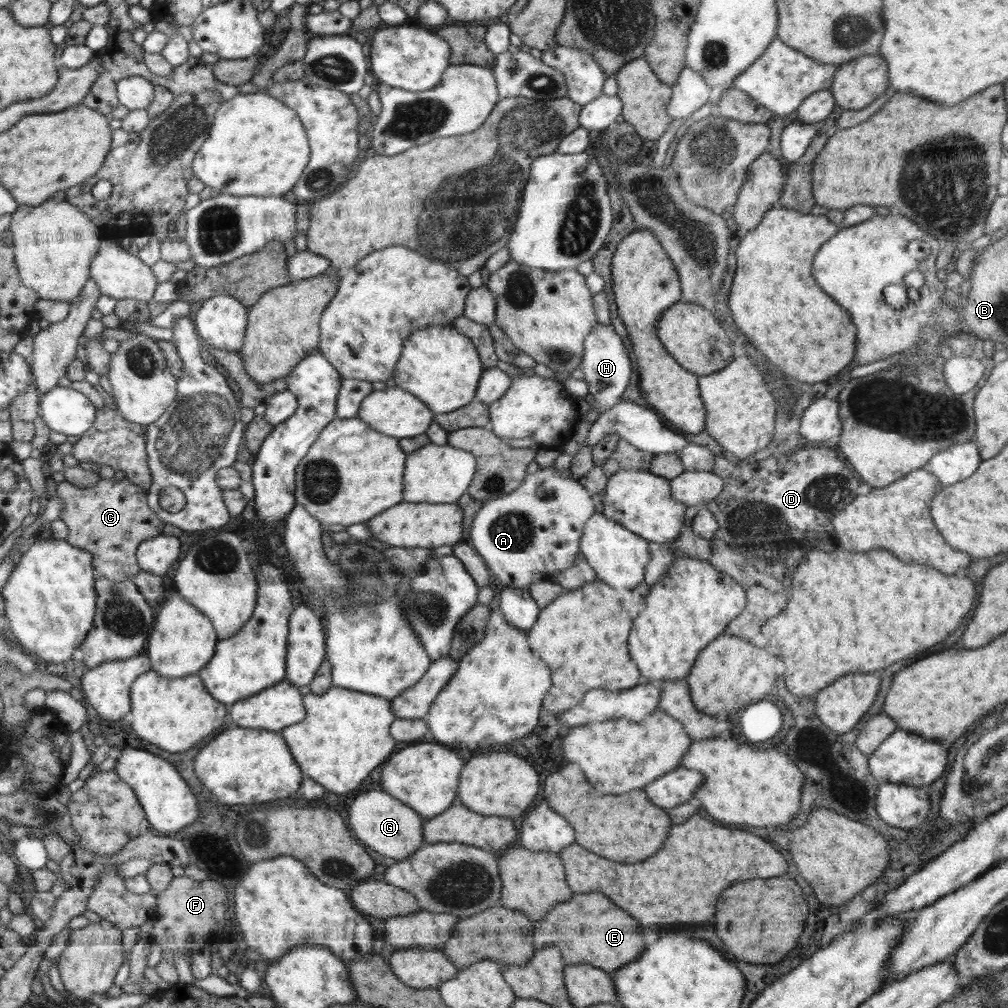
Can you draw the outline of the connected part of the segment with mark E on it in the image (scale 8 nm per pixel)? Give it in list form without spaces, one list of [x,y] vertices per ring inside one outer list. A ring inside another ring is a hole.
[[[600,892],[575,893],[568,902],[555,904],[542,920],[534,924],[535,951],[557,945],[565,966],[590,964],[611,974],[624,964],[636,961],[646,950],[640,924]]]

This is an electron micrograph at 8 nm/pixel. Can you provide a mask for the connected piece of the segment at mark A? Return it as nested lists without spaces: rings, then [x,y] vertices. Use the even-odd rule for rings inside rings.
[[[555,466],[547,467],[544,469],[539,469],[536,473],[527,474],[524,478],[523,484],[514,492],[506,494],[496,500],[486,501],[482,508],[478,510],[476,516],[474,517],[473,523],[470,525],[470,545],[475,548],[475,551],[482,556],[486,566],[491,571],[492,577],[497,583],[502,584],[504,587],[514,587],[514,588],[526,588],[529,593],[533,596],[533,599],[537,603],[539,608],[544,608],[552,601],[558,599],[558,597],[566,592],[563,586],[560,583],[554,582],[554,580],[548,579],[552,576],[554,572],[566,570],[570,568],[576,561],[579,556],[581,556],[581,550],[579,547],[582,532],[586,521],[595,513],[596,506],[592,501],[592,493],[589,490],[586,490],[586,487],[580,485],[578,481],[570,477],[570,470],[564,470],[563,472],[557,471]]]

